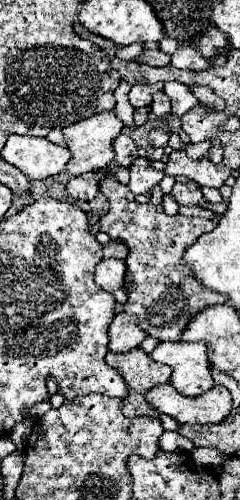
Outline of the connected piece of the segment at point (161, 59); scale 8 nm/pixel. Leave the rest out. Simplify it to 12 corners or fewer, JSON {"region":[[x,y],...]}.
{"region":[[144,51],[136,63],[164,67],[170,63],[170,55],[156,51]]}

